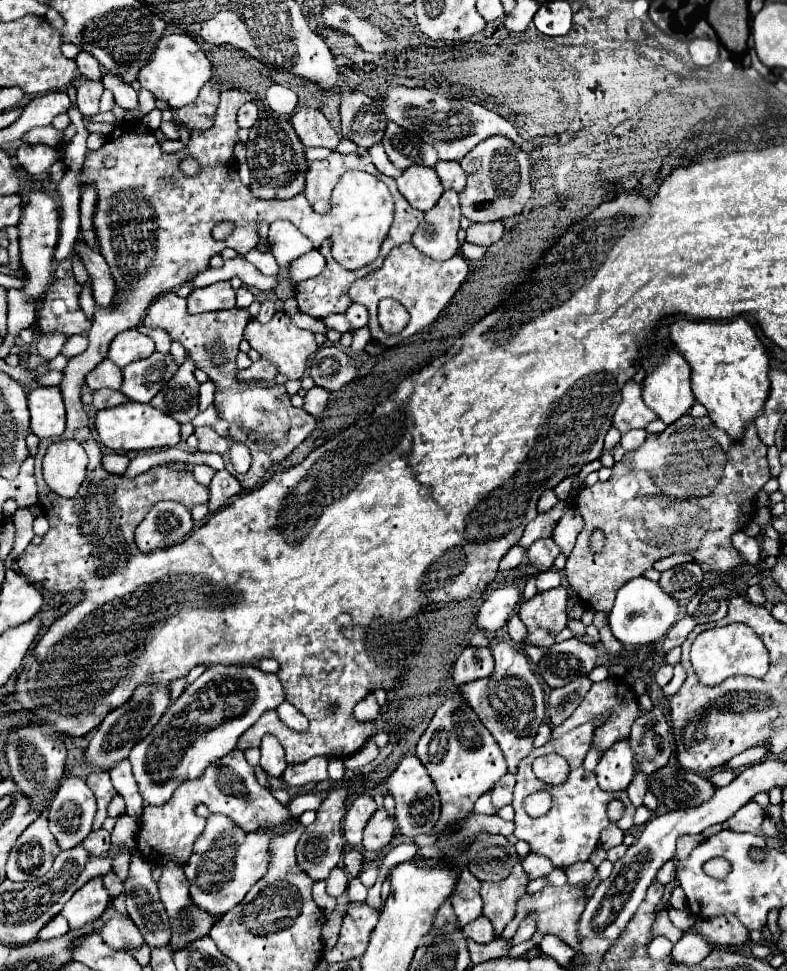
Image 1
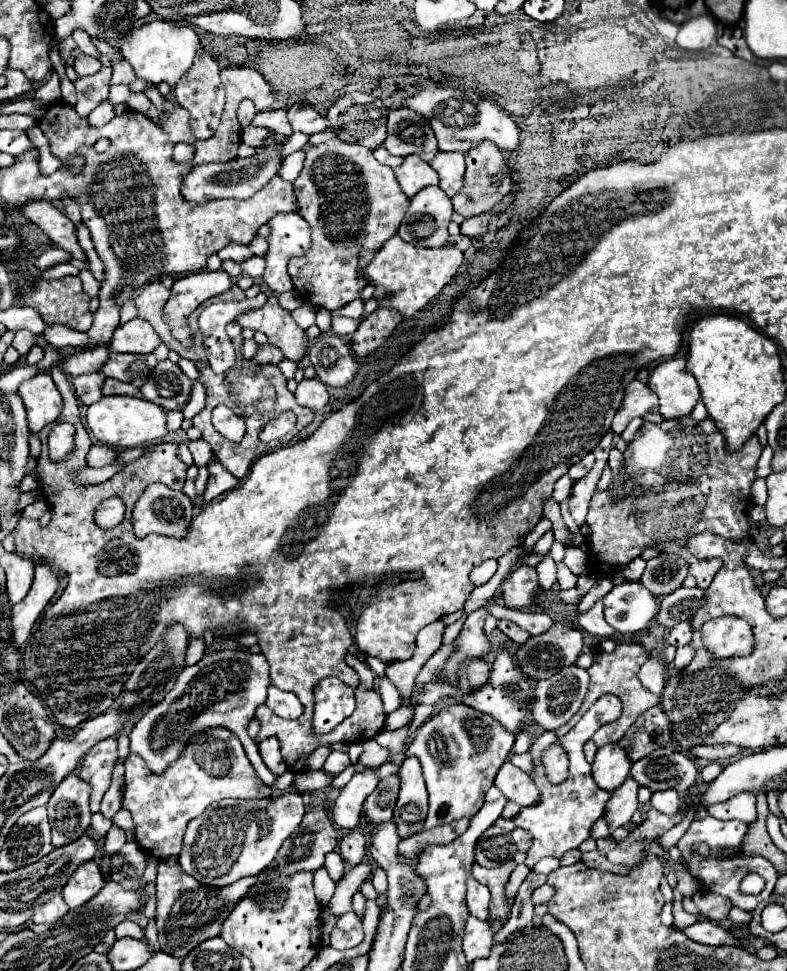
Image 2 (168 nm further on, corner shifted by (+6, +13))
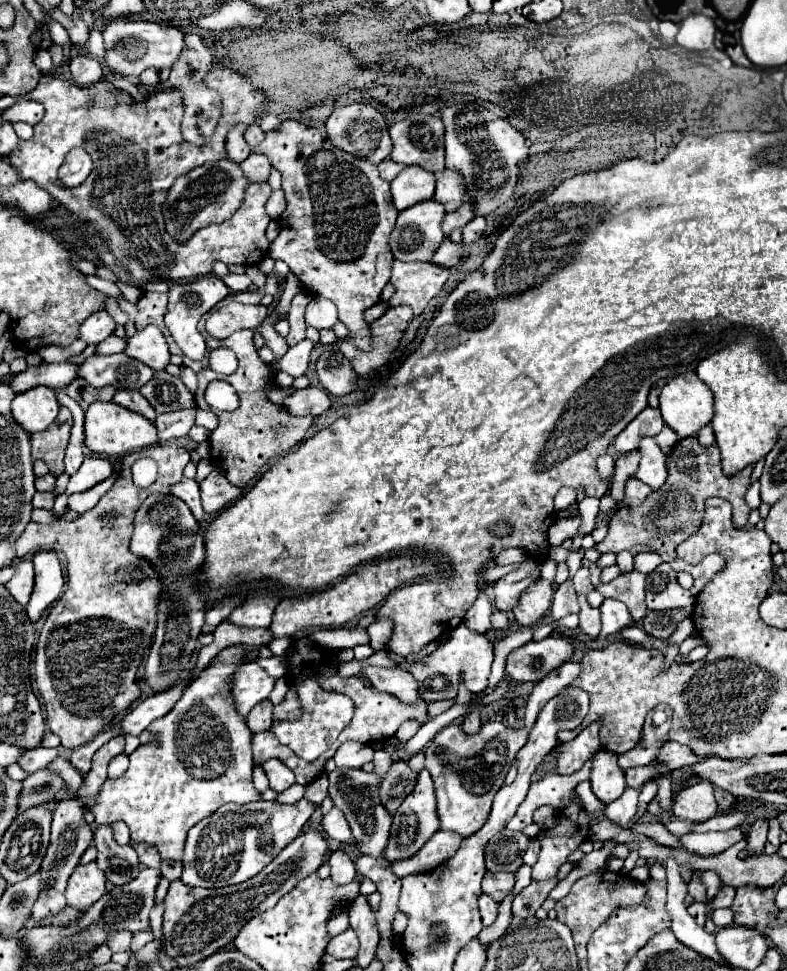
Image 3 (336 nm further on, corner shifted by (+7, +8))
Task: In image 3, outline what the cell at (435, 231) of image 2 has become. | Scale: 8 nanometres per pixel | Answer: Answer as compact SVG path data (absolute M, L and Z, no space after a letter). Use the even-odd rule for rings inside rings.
M423 201L399 213L395 229L389 235L389 249L399 261L429 261L445 235L441 233L441 221L445 217L445 209L437 201Z

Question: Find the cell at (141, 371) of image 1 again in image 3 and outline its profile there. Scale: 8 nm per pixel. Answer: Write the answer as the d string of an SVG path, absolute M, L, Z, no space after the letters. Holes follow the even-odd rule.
M95 353L79 365L77 377L85 379L95 389L101 389L105 385L113 385L117 389L141 389L141 385L145 385L153 377L153 369L149 369L141 361L131 359L125 353Z

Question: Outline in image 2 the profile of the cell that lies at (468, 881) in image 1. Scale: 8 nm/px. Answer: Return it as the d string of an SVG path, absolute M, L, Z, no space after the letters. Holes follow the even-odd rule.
M472 876L466 880L466 906L470 910L472 916L480 918L480 920L486 920L488 916L488 902L490 902L490 890L480 884L478 880L474 880Z

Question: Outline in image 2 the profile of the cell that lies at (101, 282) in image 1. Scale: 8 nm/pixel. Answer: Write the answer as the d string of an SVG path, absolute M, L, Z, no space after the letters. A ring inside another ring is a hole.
M44 200L26 202L20 208L20 212L28 216L28 220L38 224L58 248L64 248L72 258L80 262L88 262L82 246L78 244L74 222L70 222L70 218L58 212L50 202L44 202Z

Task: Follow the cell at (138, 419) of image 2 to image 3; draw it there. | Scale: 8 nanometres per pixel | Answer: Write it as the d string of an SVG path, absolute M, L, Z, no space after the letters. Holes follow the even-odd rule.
M95 401L85 411L85 445L91 453L117 457L117 455L127 455L131 451L149 447L153 443L157 443L157 429L151 421L145 421L145 417L141 417L139 413L127 411L125 407L113 401L109 403Z

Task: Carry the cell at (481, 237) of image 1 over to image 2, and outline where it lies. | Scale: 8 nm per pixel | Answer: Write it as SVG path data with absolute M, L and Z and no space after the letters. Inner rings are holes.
M478 214L478 216L466 218L466 220L460 224L462 234L466 234L466 236L470 236L470 238L486 234L486 230L488 230L488 220L490 220L490 214Z

